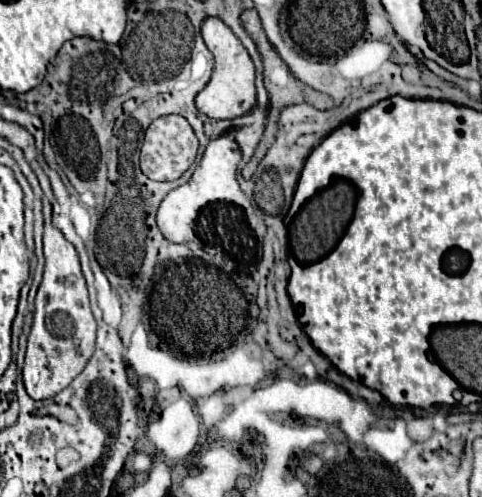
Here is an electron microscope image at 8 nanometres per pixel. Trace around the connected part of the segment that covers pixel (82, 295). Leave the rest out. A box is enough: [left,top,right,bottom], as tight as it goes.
[23,246,97,400]

